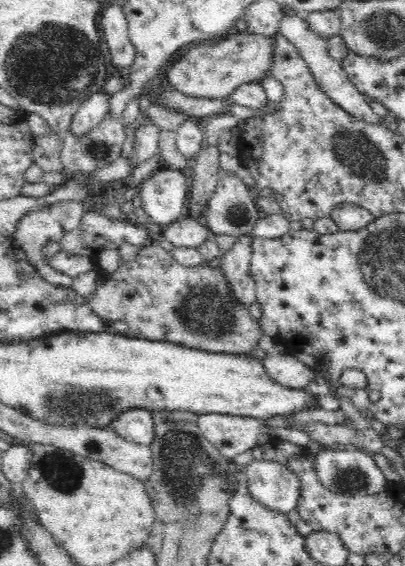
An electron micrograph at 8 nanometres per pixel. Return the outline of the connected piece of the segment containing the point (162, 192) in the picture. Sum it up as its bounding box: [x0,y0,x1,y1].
[137,168,188,225]

